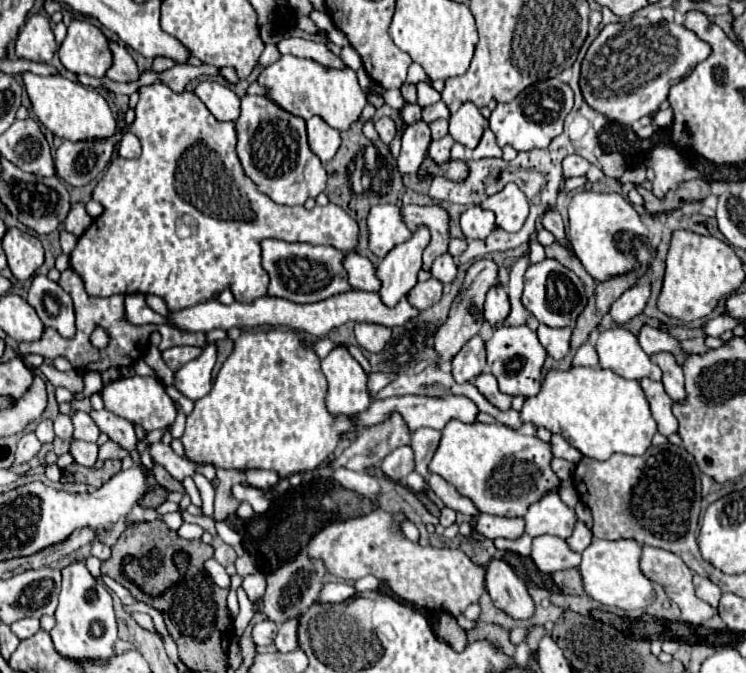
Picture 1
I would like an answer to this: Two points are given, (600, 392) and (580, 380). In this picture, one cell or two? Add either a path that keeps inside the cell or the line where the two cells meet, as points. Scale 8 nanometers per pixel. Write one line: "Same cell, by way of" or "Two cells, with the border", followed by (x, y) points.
Same cell, by way of (585, 389)

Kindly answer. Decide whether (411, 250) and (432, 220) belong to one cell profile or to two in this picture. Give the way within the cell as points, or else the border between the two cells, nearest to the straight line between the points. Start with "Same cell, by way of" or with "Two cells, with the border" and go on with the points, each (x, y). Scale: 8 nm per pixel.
Two cells, with the border (413, 232), (419, 228), (426, 228), (428, 229), (431, 235), (430, 244), (428, 245), (428, 248), (424, 251), (423, 254), (423, 268)

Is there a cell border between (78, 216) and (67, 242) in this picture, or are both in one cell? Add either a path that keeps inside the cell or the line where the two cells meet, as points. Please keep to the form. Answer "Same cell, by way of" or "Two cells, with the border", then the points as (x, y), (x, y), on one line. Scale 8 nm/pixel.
Two cells, with the border (62, 227), (66, 229), (66, 231), (69, 231), (70, 233), (77, 235), (79, 238)

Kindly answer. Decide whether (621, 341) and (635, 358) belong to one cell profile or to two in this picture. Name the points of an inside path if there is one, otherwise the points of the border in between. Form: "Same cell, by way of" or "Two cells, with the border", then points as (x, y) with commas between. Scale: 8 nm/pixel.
Same cell, by way of (632, 351)

